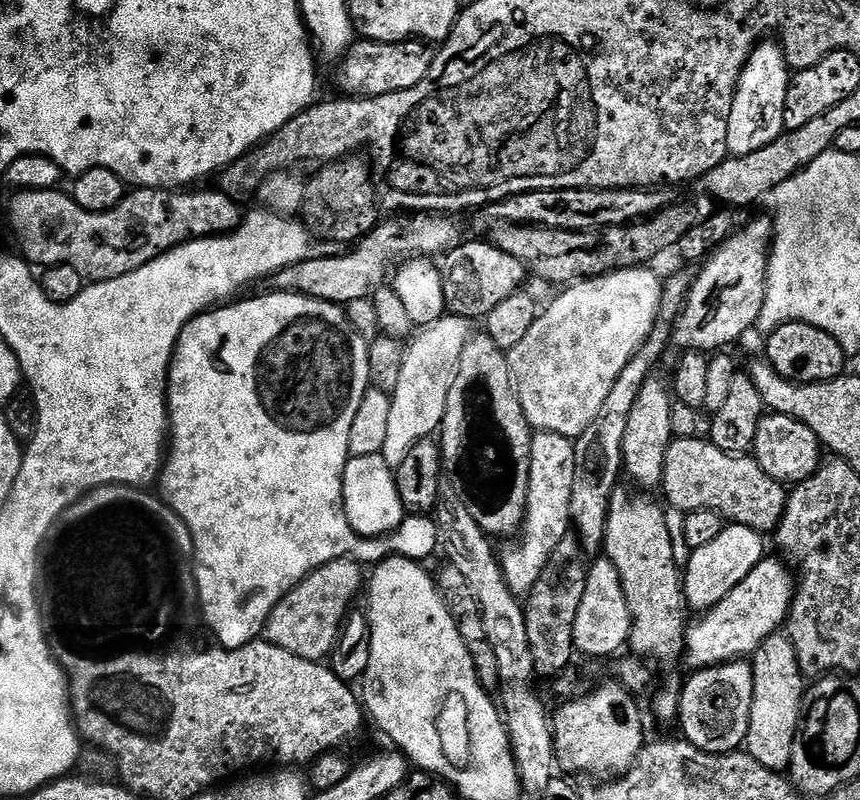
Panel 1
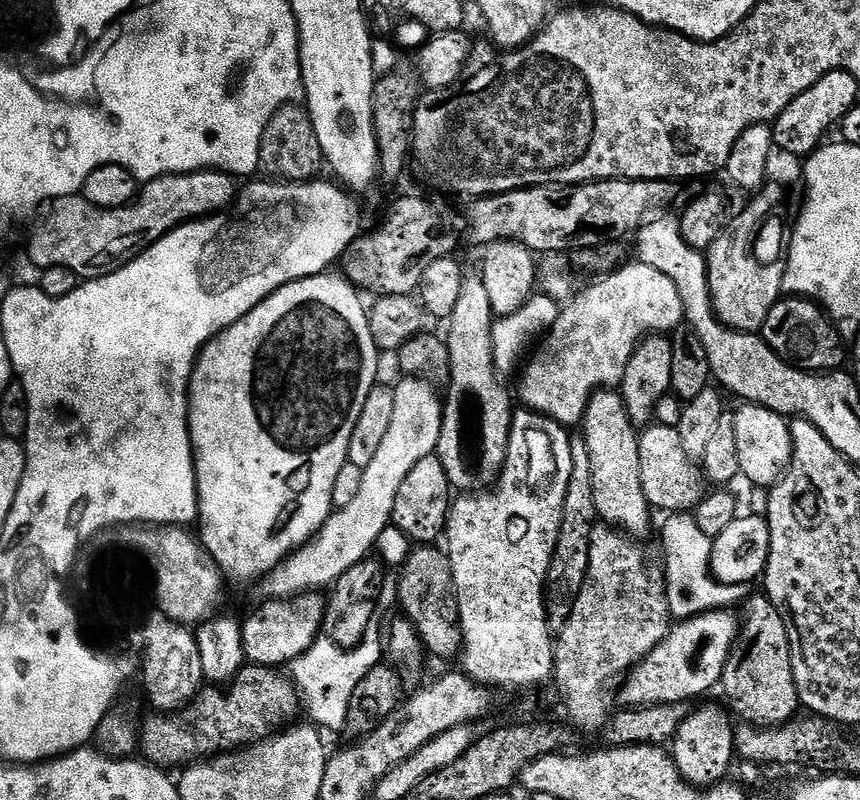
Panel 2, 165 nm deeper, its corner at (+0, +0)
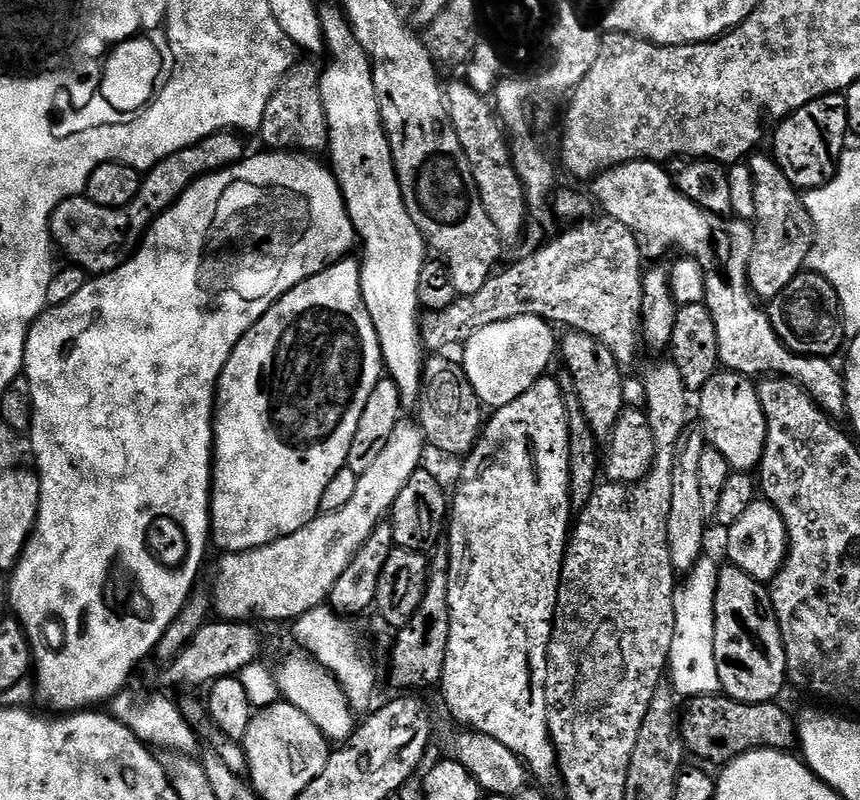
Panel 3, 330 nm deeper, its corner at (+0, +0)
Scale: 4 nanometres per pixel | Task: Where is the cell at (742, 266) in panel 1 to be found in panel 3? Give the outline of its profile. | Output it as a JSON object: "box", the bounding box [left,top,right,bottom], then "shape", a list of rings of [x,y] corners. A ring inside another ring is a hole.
{"box":[746,155,806,302],"shape":[[[753,155],[747,161],[749,170],[753,172],[757,210],[754,217],[756,237],[753,238],[752,249],[748,252],[746,275],[753,296],[764,302],[771,302],[778,294],[782,294],[782,290],[786,290],[786,286],[790,286],[790,282],[802,271],[804,244],[800,242],[800,227],[803,224],[805,227],[806,213],[801,193],[790,182],[790,178],[782,174],[775,155],[760,155]]]}

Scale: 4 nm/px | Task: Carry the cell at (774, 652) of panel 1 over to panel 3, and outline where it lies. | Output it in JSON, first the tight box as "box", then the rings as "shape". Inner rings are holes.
{"box":[714,562,788,704],"shape":[[[728,562],[717,574],[717,593],[714,594],[714,659],[723,695],[747,704],[771,704],[788,680],[788,663],[780,623],[772,605],[772,593],[761,581],[750,578],[746,570]]]}

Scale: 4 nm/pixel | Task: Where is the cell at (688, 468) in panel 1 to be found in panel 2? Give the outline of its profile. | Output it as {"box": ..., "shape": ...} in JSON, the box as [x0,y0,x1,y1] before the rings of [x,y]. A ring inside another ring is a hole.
{"box":[638,422,706,514],"shape":[[[653,422],[639,433],[638,442],[638,470],[642,476],[642,490],[646,494],[649,504],[653,509],[664,511],[664,514],[691,513],[696,503],[706,494],[706,481],[703,471],[682,450],[678,430]]]}

